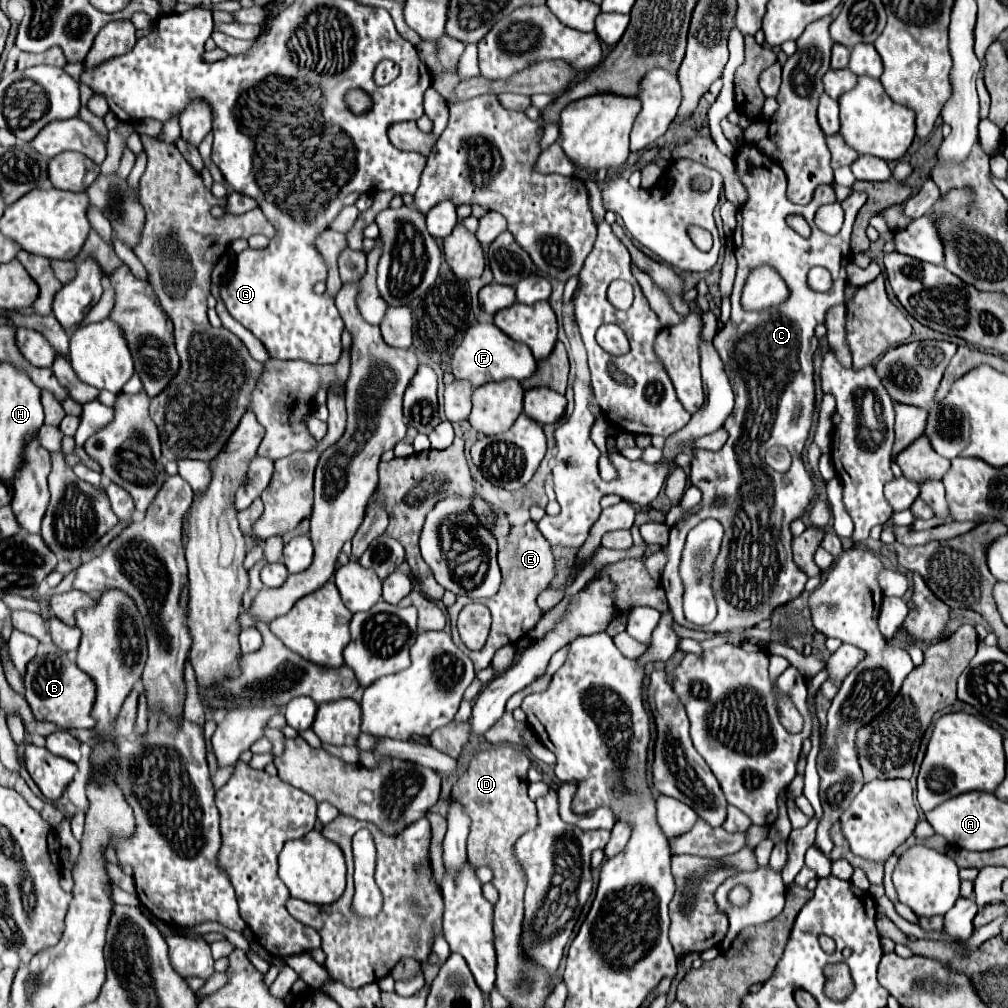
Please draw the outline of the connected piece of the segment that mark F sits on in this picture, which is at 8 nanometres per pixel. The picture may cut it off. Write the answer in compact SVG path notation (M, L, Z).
M476 323L466 333L462 343L452 355L452 375L456 379L468 379L474 387L480 387L488 381L502 381L502 379L526 379L536 371L536 359L532 351L514 339L508 339L494 323Z

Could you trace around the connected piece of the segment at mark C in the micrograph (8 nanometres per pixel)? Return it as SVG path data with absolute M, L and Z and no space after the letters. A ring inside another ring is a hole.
M744 145L738 149L736 153L736 173L740 175L744 187L748 189L748 201L744 207L738 209L738 227L734 231L734 245L736 245L736 259L738 259L738 273L736 273L736 281L734 281L734 289L732 289L732 317L728 319L728 323L722 327L722 331L718 331L718 335L714 337L714 347L720 353L724 367L726 367L726 375L730 377L734 395L736 395L736 405L732 415L726 419L724 427L728 431L728 441L724 443L724 447L720 451L696 451L694 453L694 461L692 461L692 471L690 471L690 481L692 485L696 485L702 491L702 509L698 513L694 513L688 521L684 523L676 523L670 531L670 541L666 545L668 549L668 563L666 569L662 573L660 585L666 591L666 599L670 605L670 613L674 617L676 623L688 627L688 629L698 629L698 631L712 631L712 633L720 633L720 631L728 631L734 627L754 627L756 623L760 623L762 619L768 619L772 615L772 611L778 605L784 605L792 599L796 599L808 577L796 567L796 563L792 561L792 549L790 549L790 523L794 519L800 519L806 513L806 507L812 501L814 495L814 483L802 463L802 449L804 443L808 439L810 433L810 423L812 423L812 411L814 411L814 369L812 369L812 353L818 347L818 339L814 337L814 327L824 323L826 319L826 311L834 305L844 303L844 287L846 287L846 271L844 265L848 263L848 255L850 253L850 233L852 233L852 223L856 219L856 213L860 211L860 207L866 201L866 193L858 193L854 191L846 201L842 201L842 209L844 209L844 225L840 229L838 235L828 235L824 231L820 231L814 223L814 215L822 205L828 203L836 203L836 193L832 185L820 185L814 193L814 199L808 205L794 205L788 201L786 197L786 175L782 171L780 165L776 165L768 155L760 153L756 147L752 145ZM790 213L798 213L802 217L806 217L806 221L812 227L812 235L808 239L800 237L794 229L790 229L786 225L786 215ZM758 265L772 265L788 283L790 287L790 297L784 305L776 307L776 309L768 309L762 313L748 313L742 309L740 299L742 287L746 281L748 271L752 271ZM814 267L826 267L832 273L834 285L828 293L816 293L808 287L808 271ZM772 445L784 445L790 453L792 453L792 467L786 473L776 473L772 467L766 465L764 461L764 453L766 449L770 449ZM716 495L724 495L726 503L722 507L714 507L710 503L712 497ZM714 517L724 525L724 543L722 543L722 551L716 559L716 577L714 577L714 593L716 593L716 601L718 601L718 615L712 621L712 625L706 627L698 627L692 625L690 621L686 621L684 613L682 613L682 581L678 575L678 565L680 565L680 555L684 549L684 541L686 541L686 533L696 527L700 521Z

